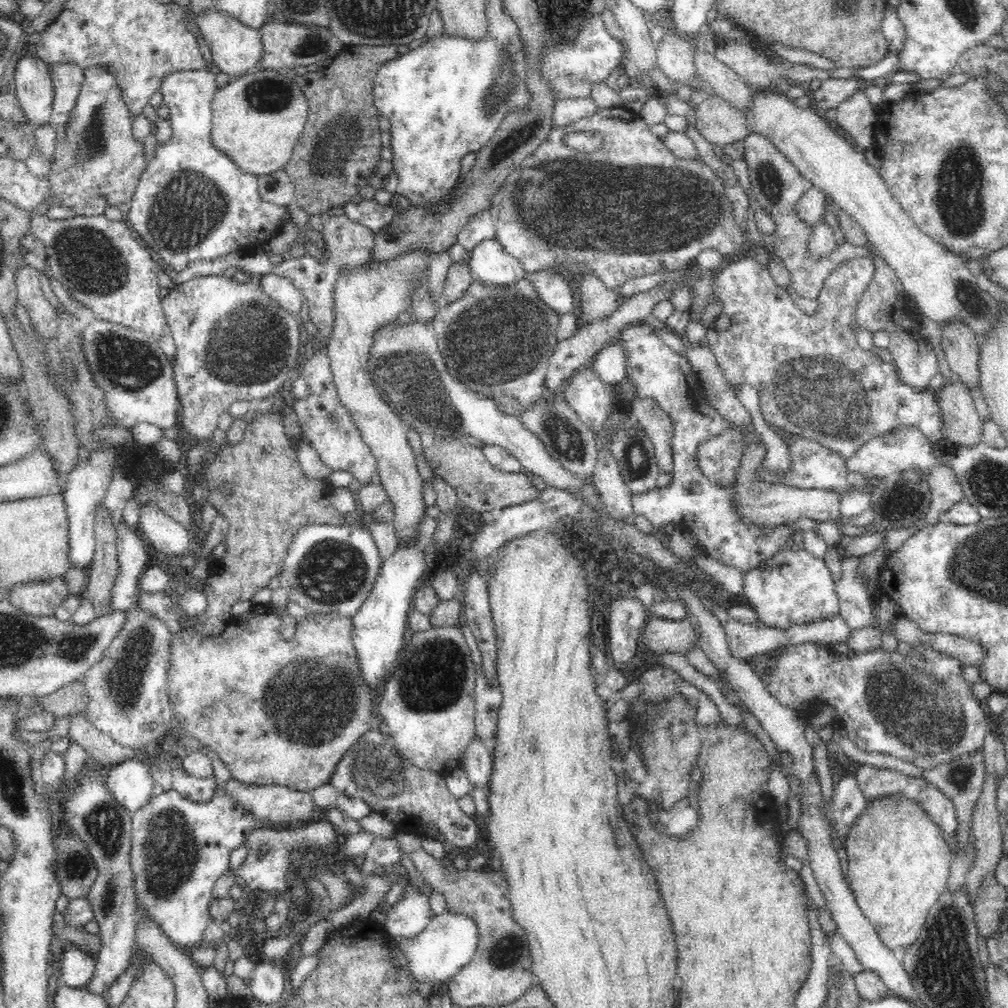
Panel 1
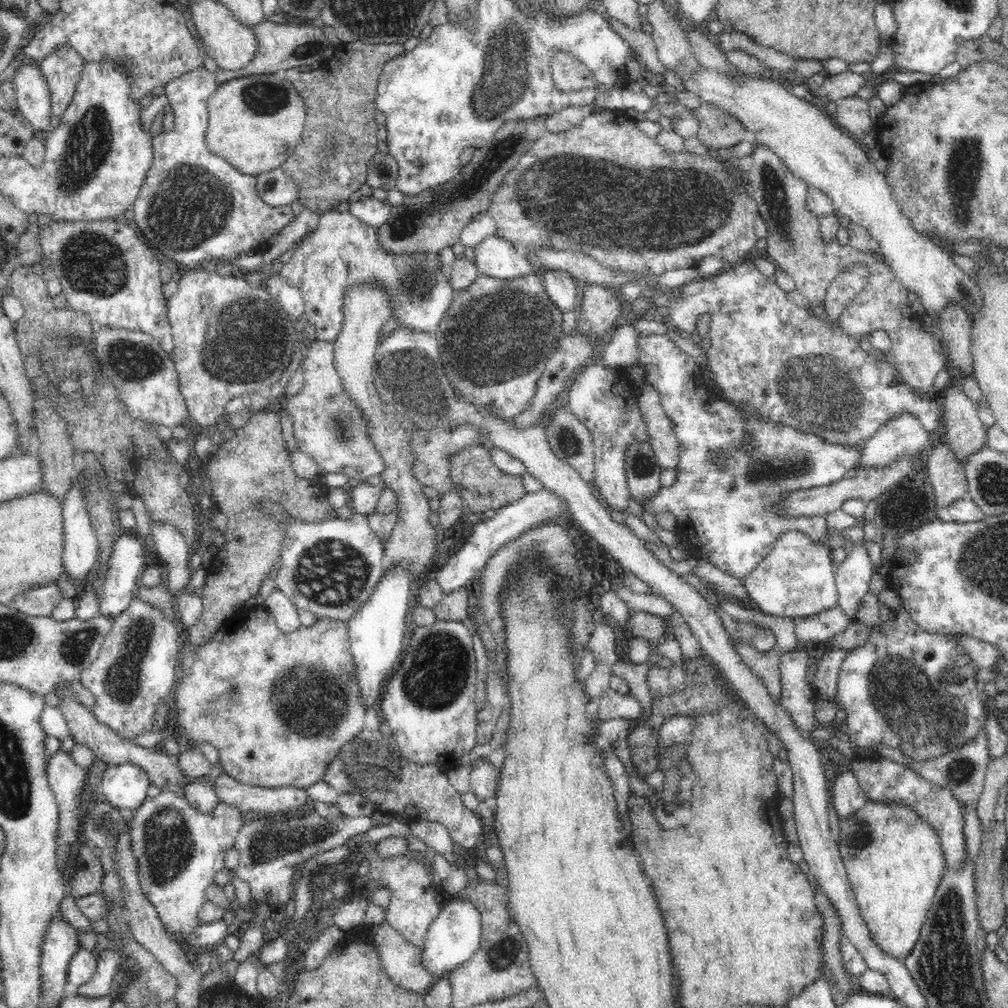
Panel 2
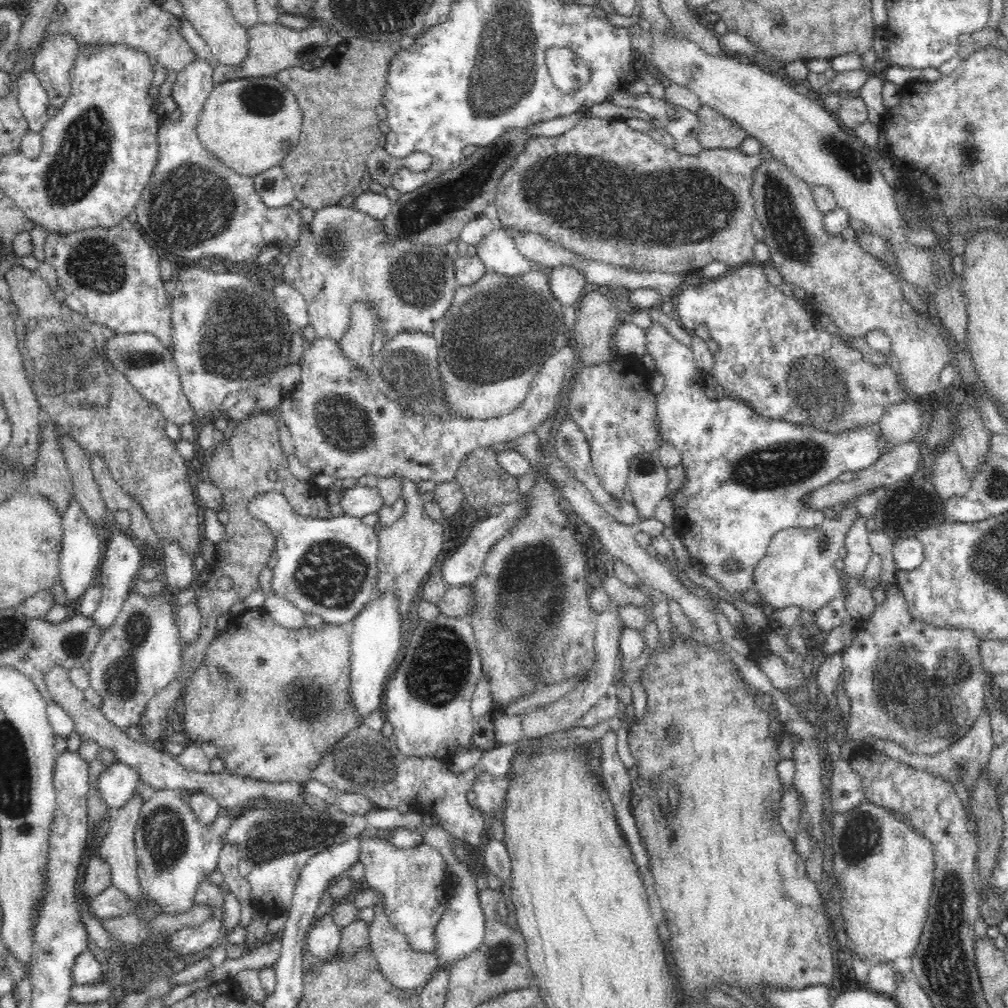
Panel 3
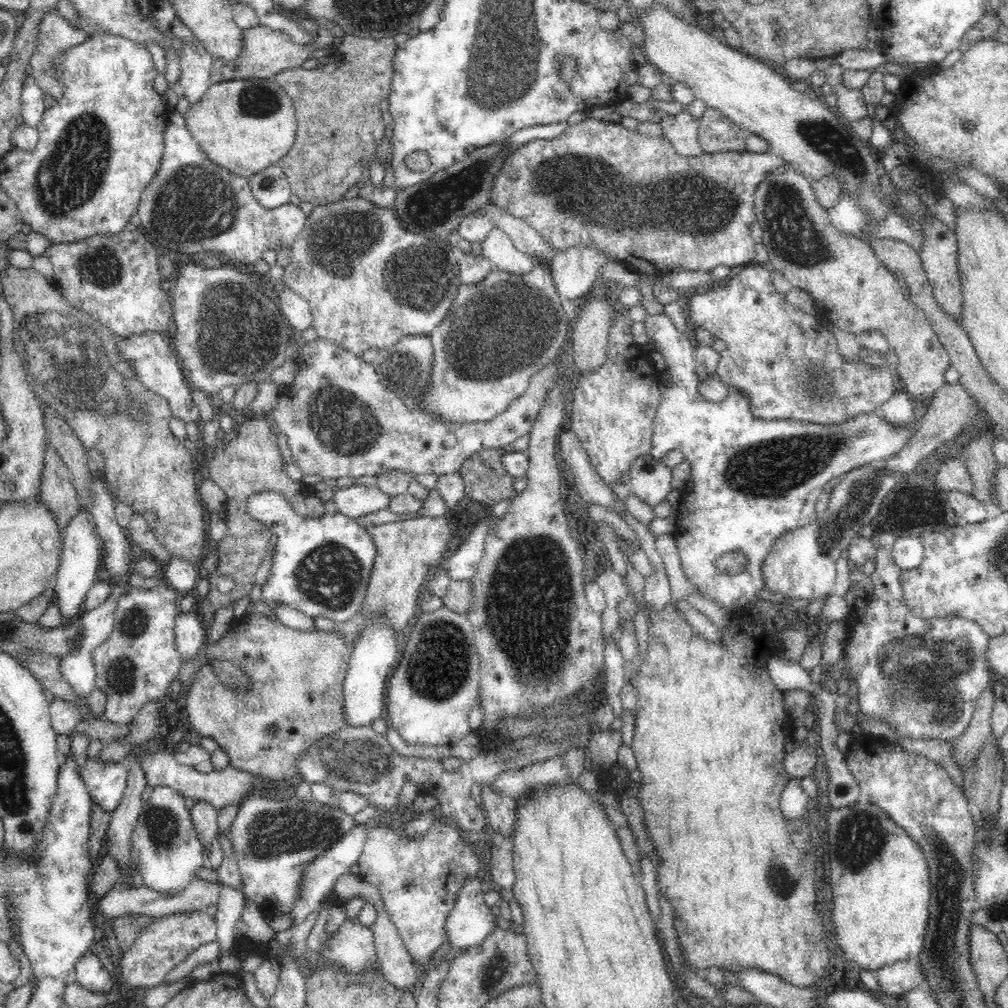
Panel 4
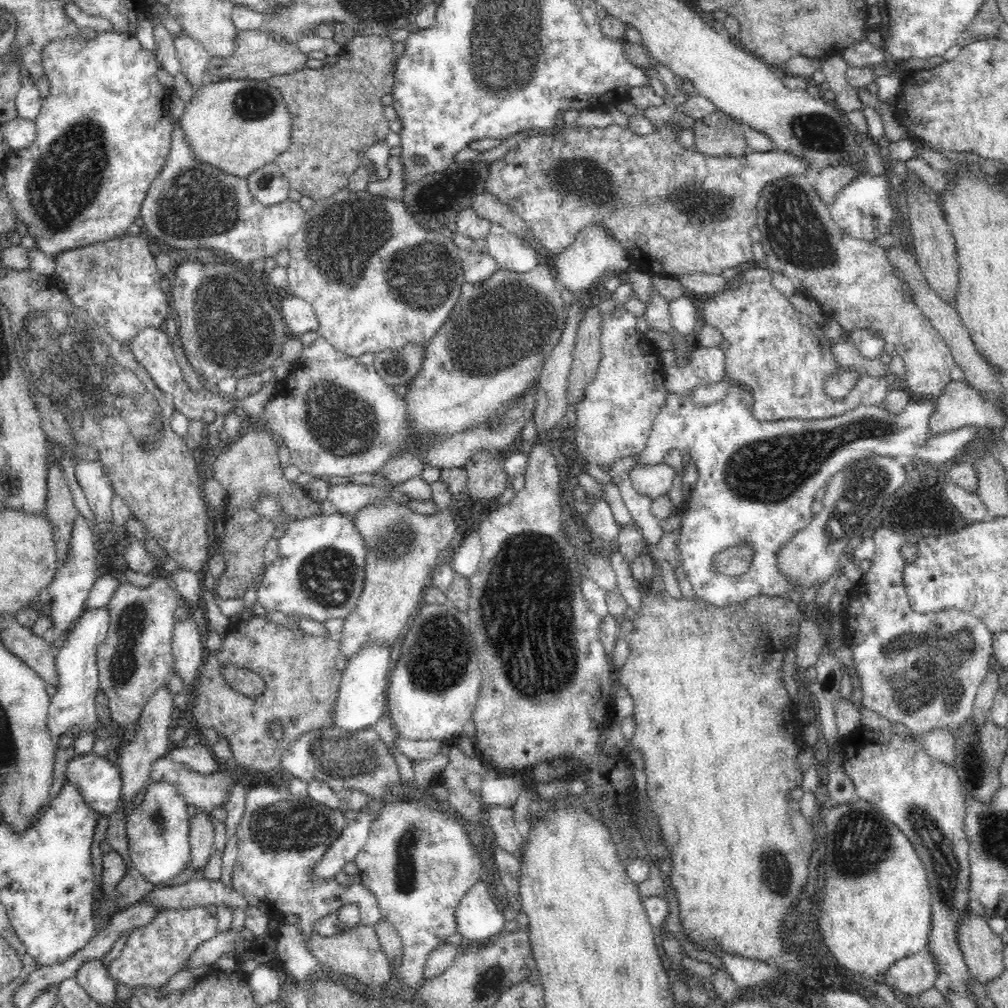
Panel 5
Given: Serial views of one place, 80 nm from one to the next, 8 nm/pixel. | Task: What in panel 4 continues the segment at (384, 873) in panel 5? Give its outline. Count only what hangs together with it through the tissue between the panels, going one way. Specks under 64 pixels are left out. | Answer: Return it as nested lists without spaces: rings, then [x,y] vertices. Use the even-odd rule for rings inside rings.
[[[442,818],[428,828],[426,836],[409,841],[403,835],[404,824],[402,821],[396,824],[380,823],[378,828],[369,826],[362,854],[358,858],[356,871],[362,879],[378,888],[384,903],[385,911],[390,920],[399,930],[408,953],[412,956],[418,967],[428,966],[429,958],[447,941],[446,922],[448,913],[454,908],[459,888],[466,884],[468,878],[478,876],[478,858],[474,850],[468,844],[462,844],[462,834],[458,828],[452,828],[442,822]]]

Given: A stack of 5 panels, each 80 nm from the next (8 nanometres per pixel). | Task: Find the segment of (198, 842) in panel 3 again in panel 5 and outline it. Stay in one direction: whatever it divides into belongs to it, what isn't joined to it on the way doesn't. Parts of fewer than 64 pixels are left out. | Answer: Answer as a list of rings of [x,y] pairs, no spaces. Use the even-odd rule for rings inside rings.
[[[151,780],[143,785],[147,789],[144,800],[134,808],[126,820],[126,837],[133,867],[146,879],[158,885],[174,880],[189,868],[191,819],[186,811],[188,803],[176,787],[167,781]]]

